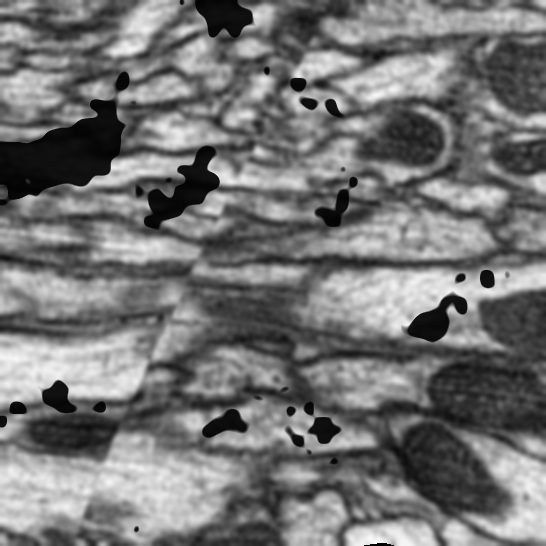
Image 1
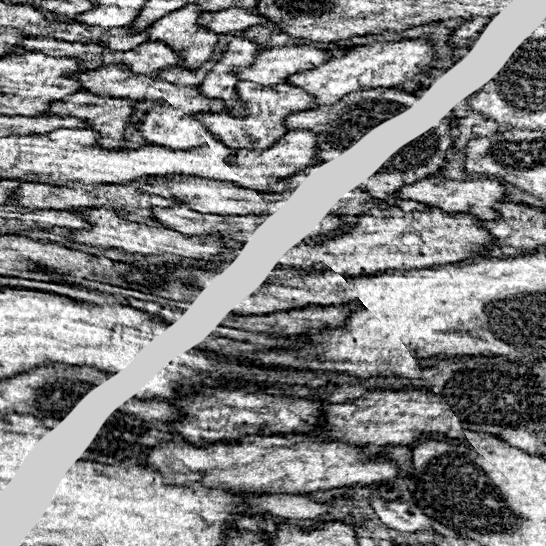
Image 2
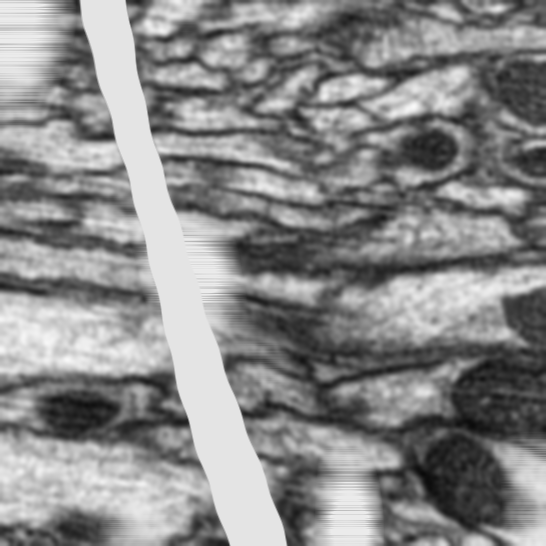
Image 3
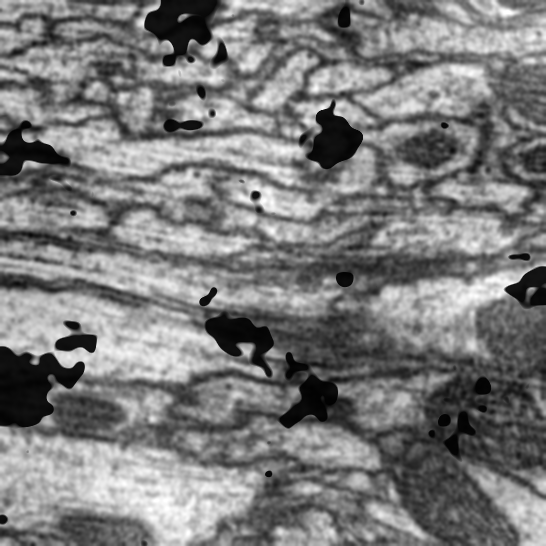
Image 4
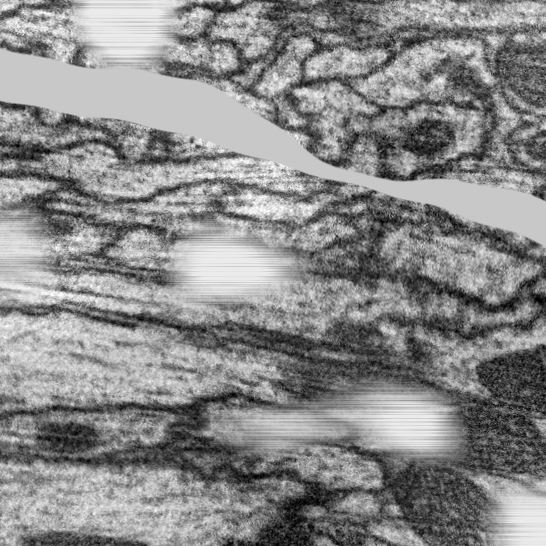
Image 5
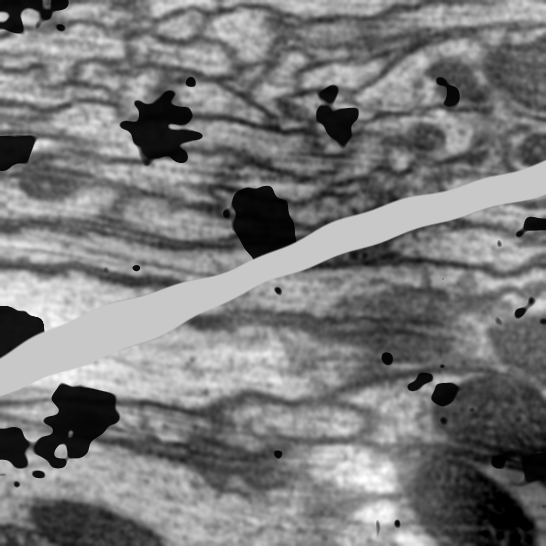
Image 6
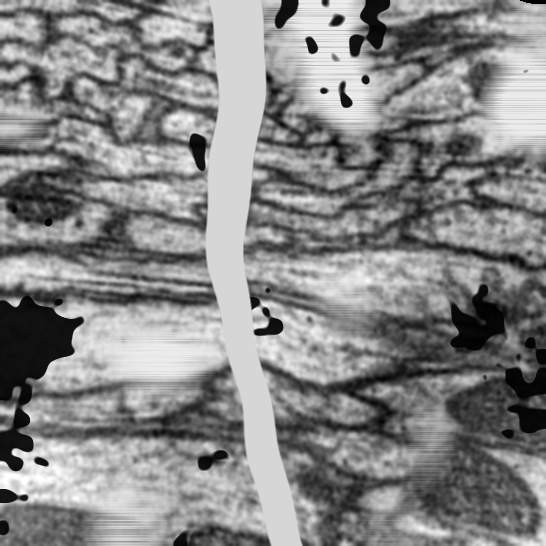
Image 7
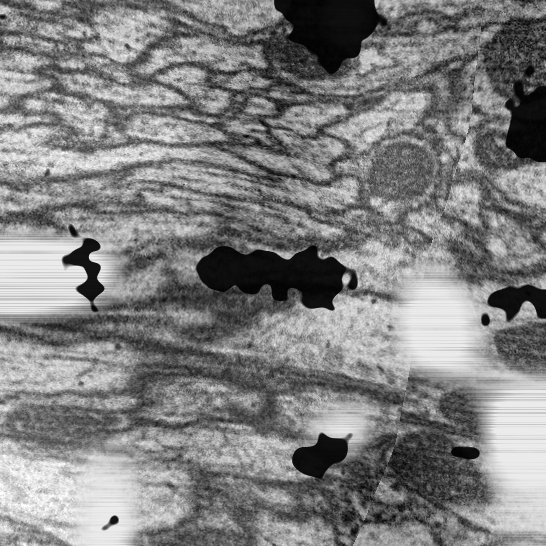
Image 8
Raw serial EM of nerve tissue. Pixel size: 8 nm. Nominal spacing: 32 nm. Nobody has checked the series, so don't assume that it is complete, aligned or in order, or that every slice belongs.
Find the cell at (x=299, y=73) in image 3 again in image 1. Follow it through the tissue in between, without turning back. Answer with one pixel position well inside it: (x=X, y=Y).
(x=242, y=114)

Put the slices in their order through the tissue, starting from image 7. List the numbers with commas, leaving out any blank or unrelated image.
7, 6, 5, 4, 3, 1, 2, 8

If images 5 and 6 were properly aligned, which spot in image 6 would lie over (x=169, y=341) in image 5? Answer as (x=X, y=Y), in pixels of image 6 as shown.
(x=187, y=340)

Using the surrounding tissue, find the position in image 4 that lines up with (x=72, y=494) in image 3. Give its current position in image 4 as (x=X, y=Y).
(x=84, y=497)

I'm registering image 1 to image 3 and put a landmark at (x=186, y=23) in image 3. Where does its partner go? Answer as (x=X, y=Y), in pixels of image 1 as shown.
(x=165, y=32)

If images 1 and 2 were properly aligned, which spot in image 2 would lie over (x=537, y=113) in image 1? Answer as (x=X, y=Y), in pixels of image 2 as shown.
(x=541, y=114)

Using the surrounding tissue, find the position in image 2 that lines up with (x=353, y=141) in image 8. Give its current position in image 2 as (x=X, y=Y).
(x=312, y=93)

